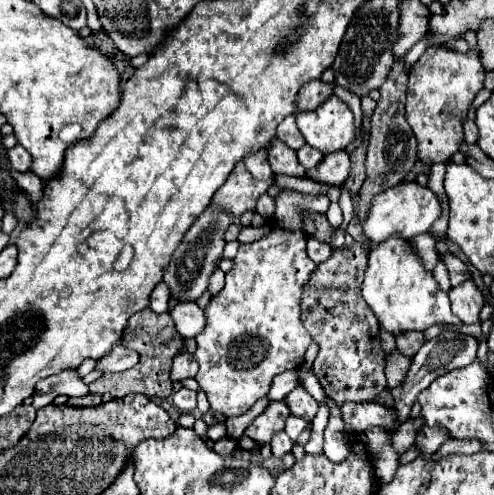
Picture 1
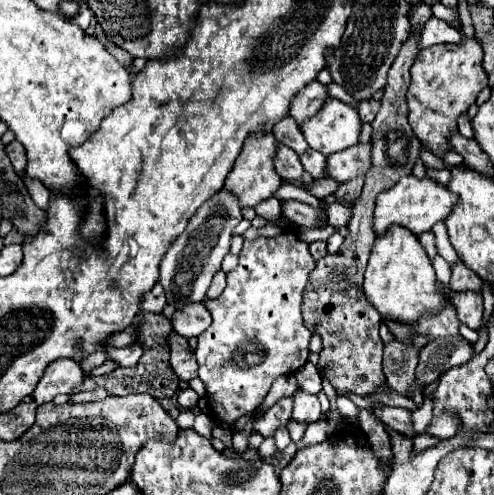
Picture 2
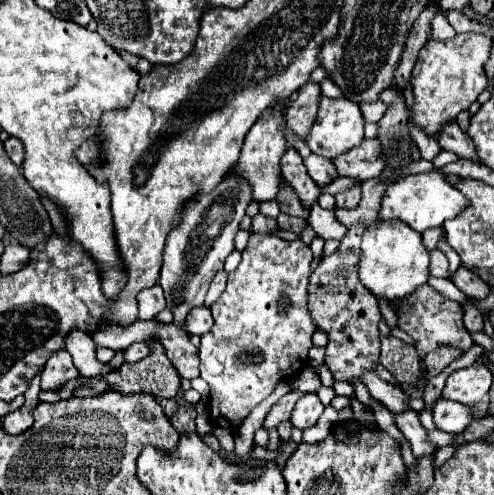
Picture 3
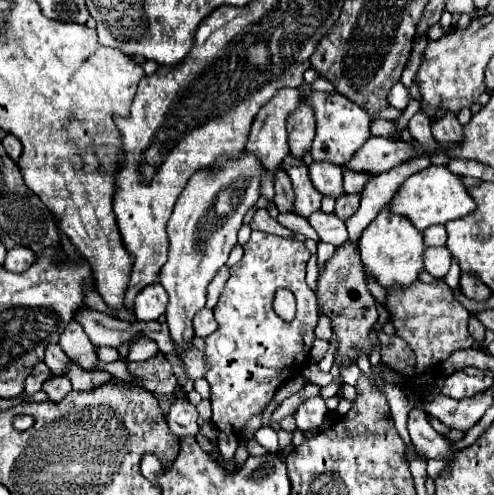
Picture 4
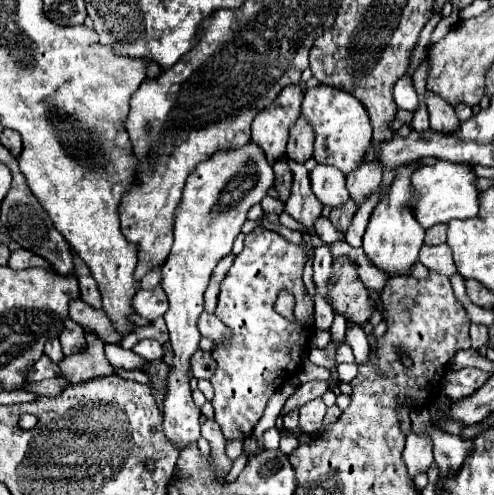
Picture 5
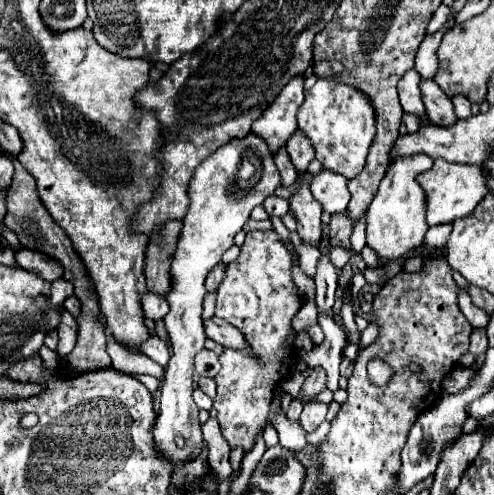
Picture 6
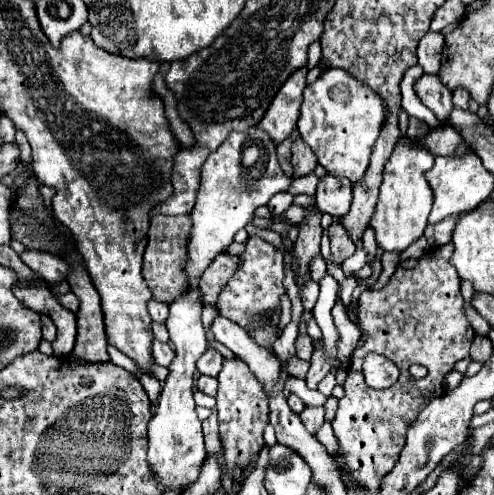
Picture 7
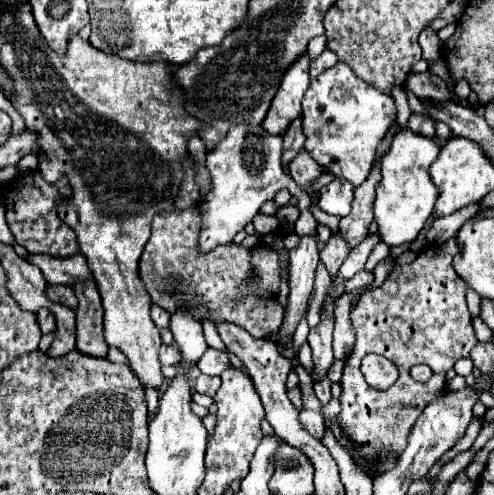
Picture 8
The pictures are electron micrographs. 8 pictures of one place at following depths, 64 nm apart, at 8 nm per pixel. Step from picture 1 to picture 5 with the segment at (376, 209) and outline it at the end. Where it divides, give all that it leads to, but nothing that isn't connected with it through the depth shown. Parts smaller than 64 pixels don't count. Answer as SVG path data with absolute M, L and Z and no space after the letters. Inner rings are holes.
M438 160L432 166L418 168L412 174L412 200L408 208L412 208L416 220L420 226L430 228L440 222L450 222L450 220L466 220L476 216L478 212L478 190L474 186L474 172L466 164L454 164L446 160Z

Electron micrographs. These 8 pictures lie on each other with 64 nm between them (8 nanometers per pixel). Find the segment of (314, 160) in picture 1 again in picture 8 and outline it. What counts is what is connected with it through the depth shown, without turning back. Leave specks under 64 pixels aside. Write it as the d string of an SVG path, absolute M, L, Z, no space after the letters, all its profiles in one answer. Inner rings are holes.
M334 178L328 186L320 188L320 202L318 206L326 212L326 214L334 214L334 216L348 216L350 208L352 208L352 194L354 186L348 184L348 180L342 178Z

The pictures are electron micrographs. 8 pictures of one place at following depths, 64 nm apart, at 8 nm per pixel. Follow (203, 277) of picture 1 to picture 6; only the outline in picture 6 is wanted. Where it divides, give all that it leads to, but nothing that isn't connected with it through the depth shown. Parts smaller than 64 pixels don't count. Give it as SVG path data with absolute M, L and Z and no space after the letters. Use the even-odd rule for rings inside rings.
M248 134L244 140L232 140L224 144L204 162L200 162L192 176L192 184L188 186L190 204L182 218L182 230L170 264L170 312L164 318L166 330L170 334L172 358L162 380L160 412L154 426L156 448L170 460L174 468L194 460L202 448L198 406L192 400L192 374L194 356L204 348L206 340L202 326L202 298L206 294L204 280L220 262L222 254L234 244L234 236L248 222L252 208L262 204L264 198L270 196L278 186L280 174L274 166L274 158L266 142L254 134Z

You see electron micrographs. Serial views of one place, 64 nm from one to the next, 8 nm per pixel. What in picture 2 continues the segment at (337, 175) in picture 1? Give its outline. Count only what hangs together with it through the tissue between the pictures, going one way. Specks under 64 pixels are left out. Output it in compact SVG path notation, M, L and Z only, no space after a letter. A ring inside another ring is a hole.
M356 144L344 152L336 152L328 156L328 176L336 182L346 182L358 174L366 174L370 170L370 144Z

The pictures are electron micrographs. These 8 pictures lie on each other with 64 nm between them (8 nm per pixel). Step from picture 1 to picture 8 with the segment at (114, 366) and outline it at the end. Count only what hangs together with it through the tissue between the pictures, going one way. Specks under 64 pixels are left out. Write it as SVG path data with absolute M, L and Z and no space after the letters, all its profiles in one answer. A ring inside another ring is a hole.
M162 344L158 358L160 358L160 364L162 364L162 366L176 366L176 364L180 362L180 352L178 352L176 346L166 346L166 344Z

